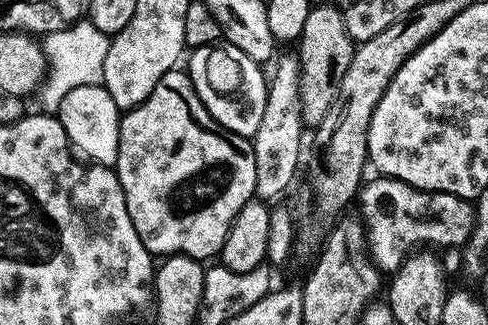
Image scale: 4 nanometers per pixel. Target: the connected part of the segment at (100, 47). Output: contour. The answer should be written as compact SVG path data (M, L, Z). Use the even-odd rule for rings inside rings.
M89 20L79 21L61 31L50 32L44 37L43 45L48 65L48 73L43 84L46 113L56 113L62 98L78 86L103 83L105 55L108 53L109 44L110 37L97 30Z

